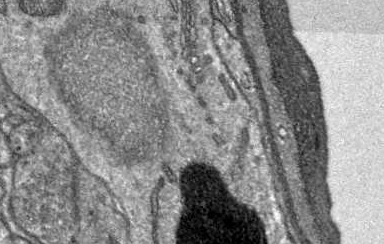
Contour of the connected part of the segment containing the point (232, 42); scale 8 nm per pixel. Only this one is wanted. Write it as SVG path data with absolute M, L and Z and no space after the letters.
M215 20L212 32L214 44L222 61L255 112L261 133L267 131L258 86L241 41L233 38L225 27Z

